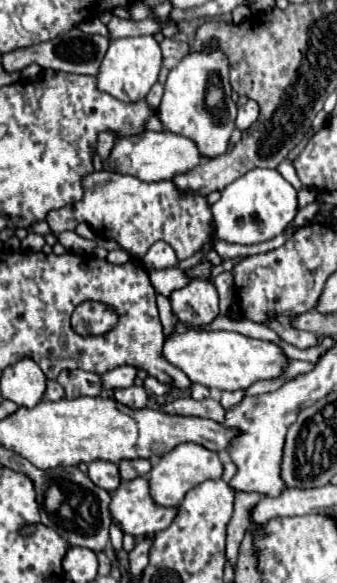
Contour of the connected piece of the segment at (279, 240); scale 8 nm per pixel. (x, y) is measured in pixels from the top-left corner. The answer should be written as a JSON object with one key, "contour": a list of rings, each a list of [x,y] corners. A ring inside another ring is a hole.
{"contour":[[[294,227],[267,242],[256,245],[229,244],[221,240],[215,240],[215,237],[213,236],[211,239],[211,242],[213,243],[212,248],[223,260],[265,253],[281,247],[299,228],[300,227]]]}

